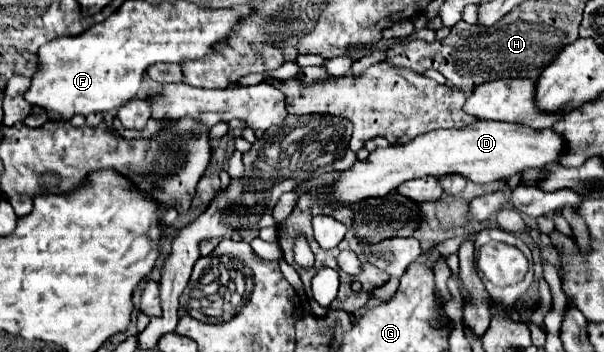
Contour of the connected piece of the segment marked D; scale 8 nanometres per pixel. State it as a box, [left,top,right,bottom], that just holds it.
[331,120,563,204]

